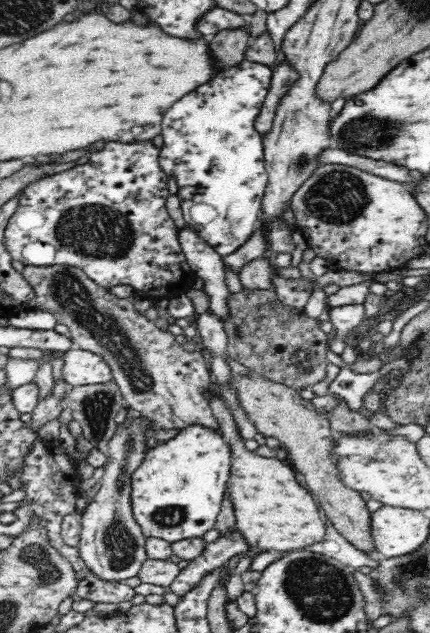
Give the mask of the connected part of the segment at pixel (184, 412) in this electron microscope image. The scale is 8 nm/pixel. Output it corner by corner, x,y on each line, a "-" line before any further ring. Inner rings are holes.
59,264
41,267
25,266
21,274
29,286
33,288
33,292
35,292
36,308
41,311
51,313
56,318
57,324
68,326
70,330
68,336
76,347
101,357
101,359
107,363
107,366
109,366
112,372
112,379
115,380
115,383
119,386
119,389
123,394
125,405
127,405
129,409
137,414
143,414
154,426
158,428
179,430
183,429
183,427
187,427
187,425
191,425
191,423
199,423
200,425
205,425
210,429
215,429
218,433
221,431
219,430
217,420
213,417
213,412
210,406
209,393
211,393
215,388
213,376
208,372
203,355
201,355
199,350
193,353
191,353
191,351
185,351
183,346
175,341
175,336
172,335
171,332
166,333
157,329
157,326
155,326
153,322
147,321
143,314
138,314
137,311
134,310
134,303
132,299
119,299
111,295
108,290
105,290
105,288
97,286
97,284
92,279
89,279
89,277
85,275
85,272
81,271
78,267

